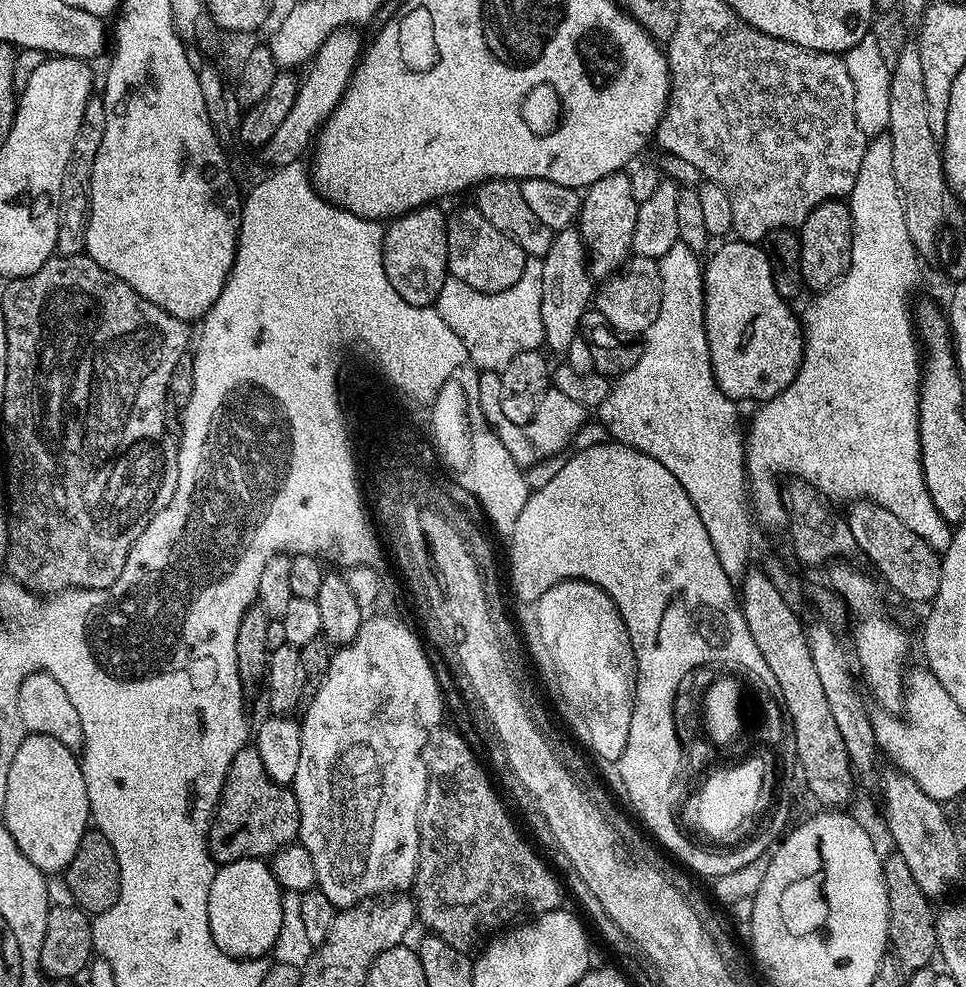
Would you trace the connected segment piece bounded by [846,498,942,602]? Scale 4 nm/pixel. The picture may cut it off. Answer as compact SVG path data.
M856 498L851 501L850 507L852 509L846 512L850 534L854 534L859 555L864 555L877 568L875 571L879 579L908 600L932 601L940 585L941 553L930 547L918 534L914 534L914 530L910 530L902 518L894 518L890 510L878 506L873 500Z

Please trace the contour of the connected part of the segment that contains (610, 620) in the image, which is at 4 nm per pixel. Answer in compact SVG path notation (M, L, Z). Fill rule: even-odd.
M564 580L556 583L533 601L531 605L530 616L524 612L520 616L520 626L523 629L524 640L528 648L531 658L536 662L539 672L552 696L554 703L560 707L565 720L573 726L577 734L586 740L586 744L590 747L591 752L598 758L606 762L617 763L624 755L624 751L628 746L630 718L633 717L633 710L636 702L636 655L633 652L632 639L629 631L626 630L625 620L617 610L613 600L605 594L600 587L587 583L585 580Z

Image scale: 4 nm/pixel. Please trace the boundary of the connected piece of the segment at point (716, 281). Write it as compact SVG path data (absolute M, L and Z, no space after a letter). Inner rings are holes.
M729 239L716 253L707 257L704 269L704 321L710 346L710 362L716 385L732 400L763 402L782 394L800 369L804 360L804 330L801 321L792 313L793 305L778 294L770 270L768 253L759 243Z

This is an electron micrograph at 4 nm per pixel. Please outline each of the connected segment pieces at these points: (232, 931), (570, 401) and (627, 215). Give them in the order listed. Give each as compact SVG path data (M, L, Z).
M263 859L221 864L210 882L210 934L227 956L258 960L273 951L282 927L282 889Z
M484 374L475 381L474 387L479 393L478 399L482 414L487 418L492 431L498 434L502 446L510 450L510 458L518 462L521 468L527 470L532 465L559 457L560 451L567 444L573 443L576 431L586 423L586 409L574 402L574 398L566 398L566 394L555 390L549 390L544 393L544 397L538 402L536 407L536 417L528 424L515 424L502 414L500 398L497 395L500 386L500 377L496 374Z
M627 171L607 175L585 189L578 227L588 249L589 271L595 279L607 279L618 272L629 259L638 208L639 204L631 193L630 174Z

